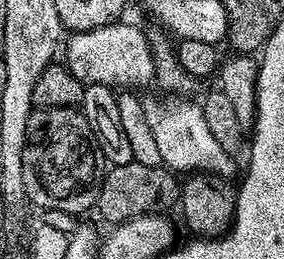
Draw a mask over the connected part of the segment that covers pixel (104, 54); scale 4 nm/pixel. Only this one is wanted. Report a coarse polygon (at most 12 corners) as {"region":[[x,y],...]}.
{"region":[[116,20],[72,33],[65,65],[84,84],[154,81],[148,33]]}

